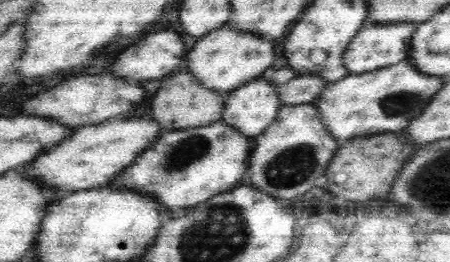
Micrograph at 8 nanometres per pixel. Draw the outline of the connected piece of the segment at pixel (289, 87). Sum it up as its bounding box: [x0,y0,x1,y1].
[277,75,327,105]

